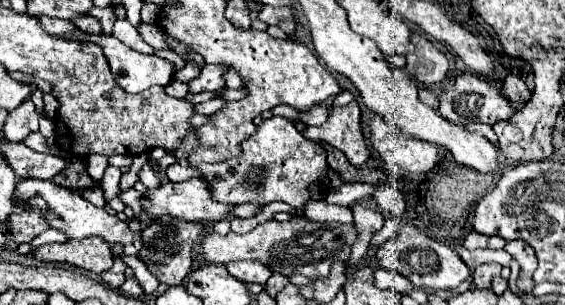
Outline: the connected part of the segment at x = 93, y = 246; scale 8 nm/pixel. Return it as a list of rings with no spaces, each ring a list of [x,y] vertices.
[[[99,237],[87,239],[67,239],[65,243],[43,245],[35,253],[37,261],[43,263],[69,263],[79,269],[87,269],[91,273],[103,273],[111,267],[113,255],[111,245]]]

